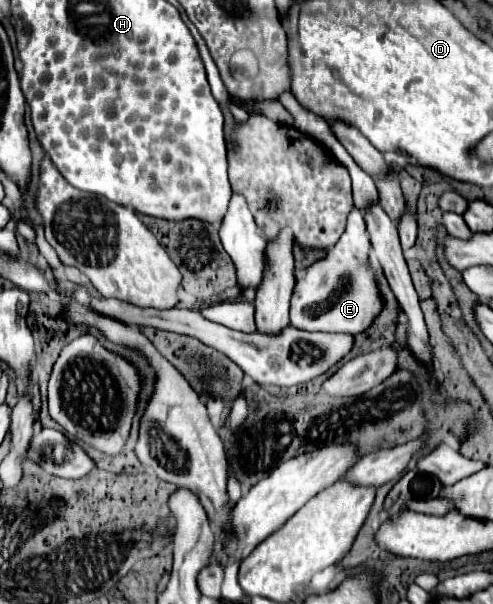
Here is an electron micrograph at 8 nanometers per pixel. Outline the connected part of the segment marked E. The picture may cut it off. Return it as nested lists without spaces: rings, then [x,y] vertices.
[[[353,208],[353,212],[349,214],[347,228],[339,238],[339,242],[329,250],[325,258],[307,266],[303,276],[297,276],[289,308],[291,326],[309,332],[313,330],[349,332],[349,334],[365,332],[373,324],[373,320],[381,314],[383,308],[383,298],[377,286],[377,276],[369,252],[371,242],[363,214],[357,208]]]

